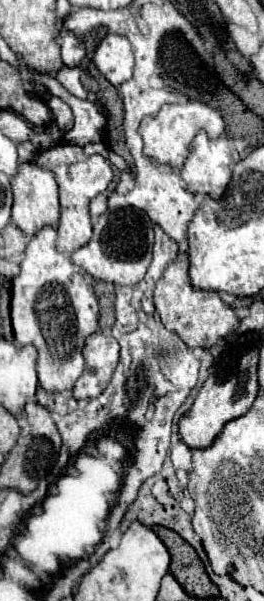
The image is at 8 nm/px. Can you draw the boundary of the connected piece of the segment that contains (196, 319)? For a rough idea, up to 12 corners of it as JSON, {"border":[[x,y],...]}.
{"border":[[178,255],[154,289],[156,311],[186,347],[212,349],[238,317],[188,279]]}

